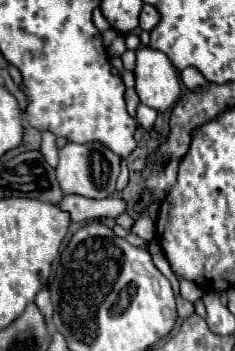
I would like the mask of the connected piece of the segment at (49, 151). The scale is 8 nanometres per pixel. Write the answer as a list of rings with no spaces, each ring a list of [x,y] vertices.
[[[43,131],[43,141],[41,141],[41,153],[47,159],[51,167],[57,165],[57,145],[55,145],[55,135],[51,131]]]

